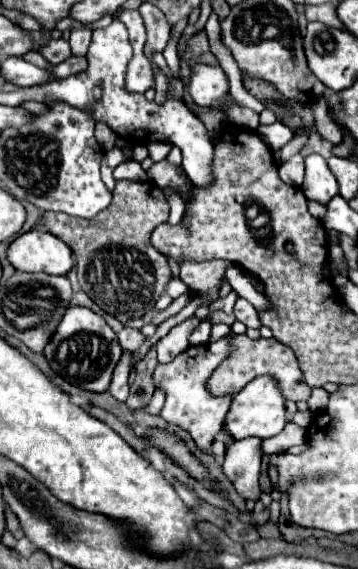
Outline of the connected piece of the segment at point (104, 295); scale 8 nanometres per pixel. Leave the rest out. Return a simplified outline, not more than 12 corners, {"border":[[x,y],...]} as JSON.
{"border":[[116,180],[92,220],[44,212],[82,290],[126,324],[170,282],[150,232],[168,220],[150,180]]}

